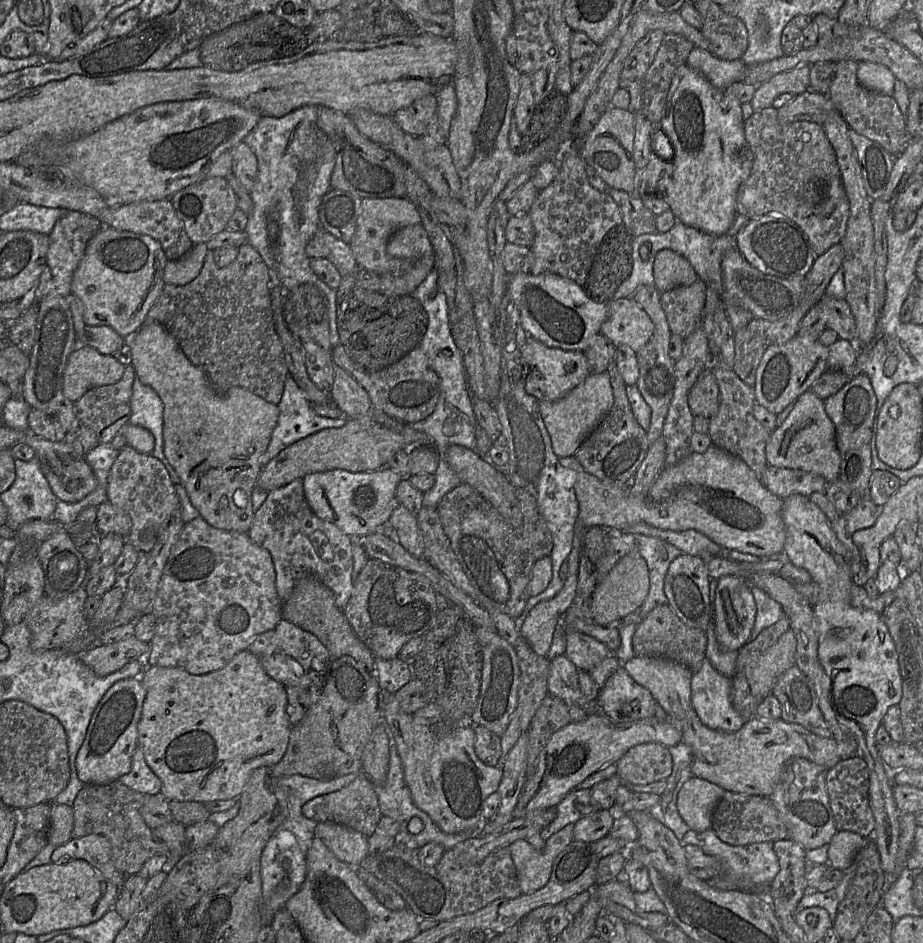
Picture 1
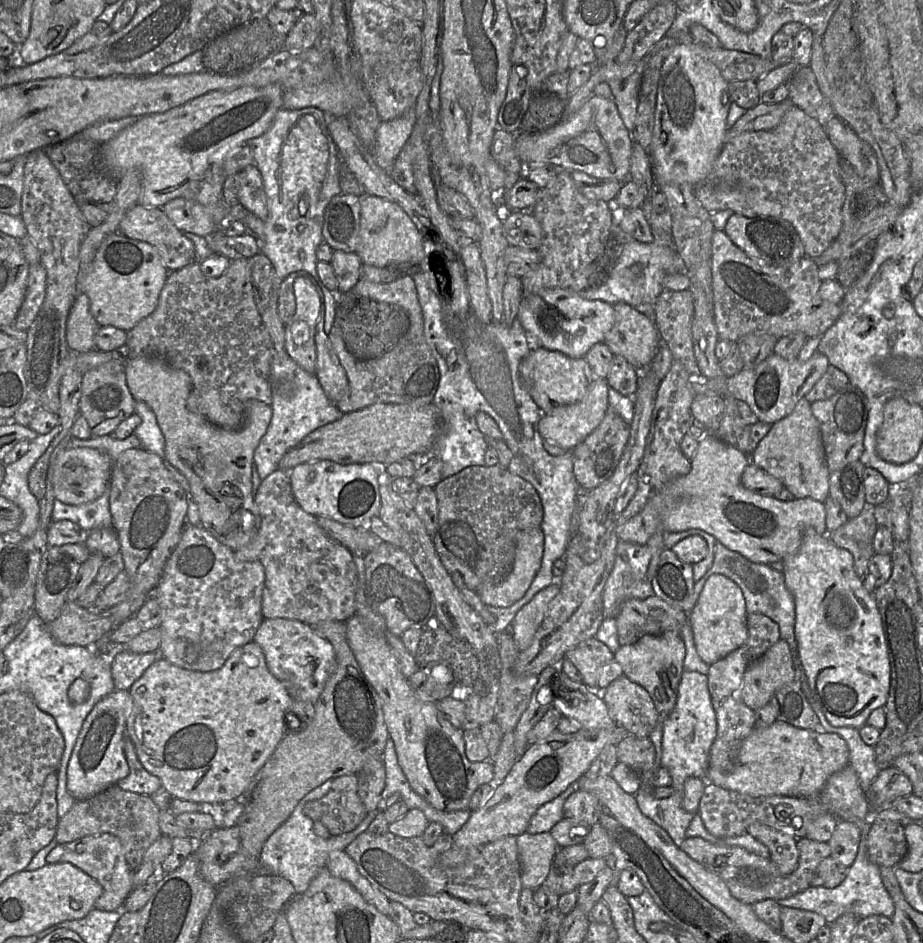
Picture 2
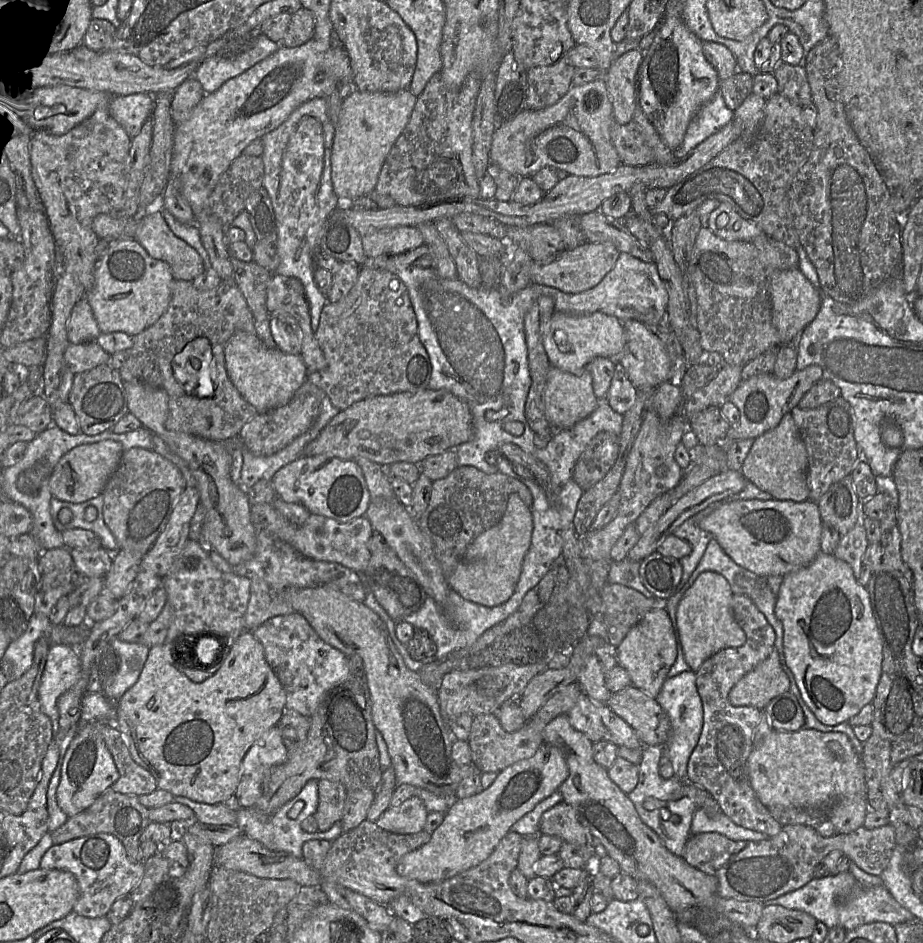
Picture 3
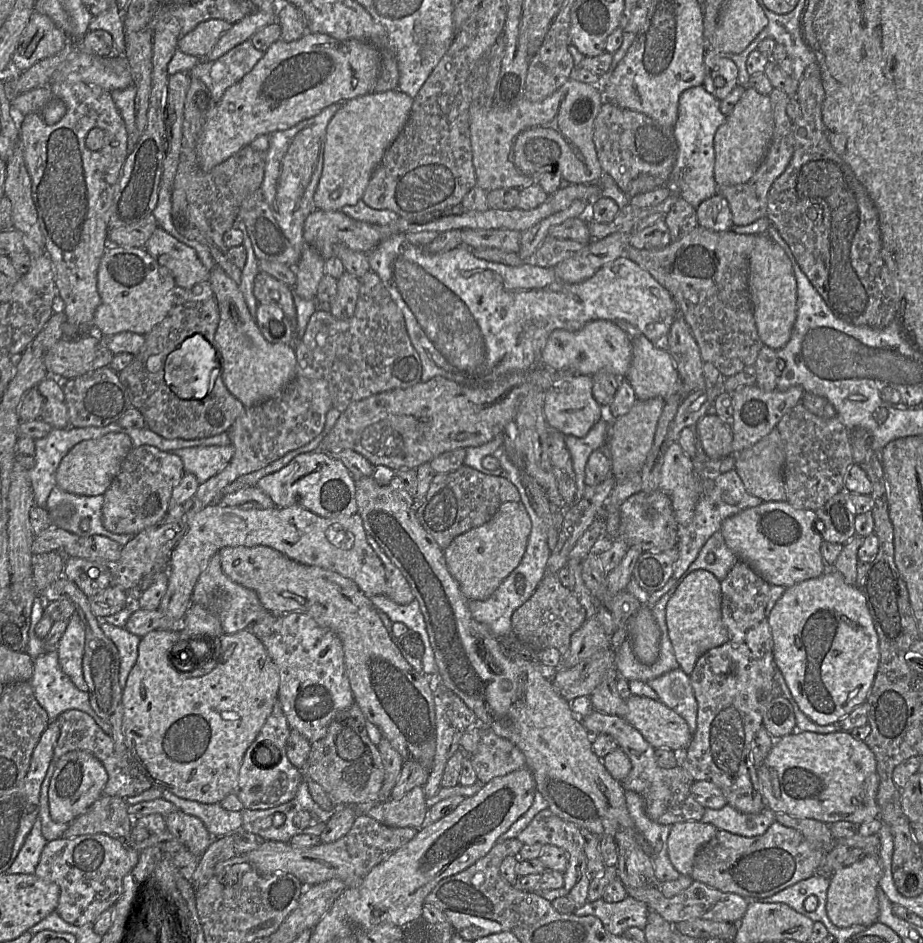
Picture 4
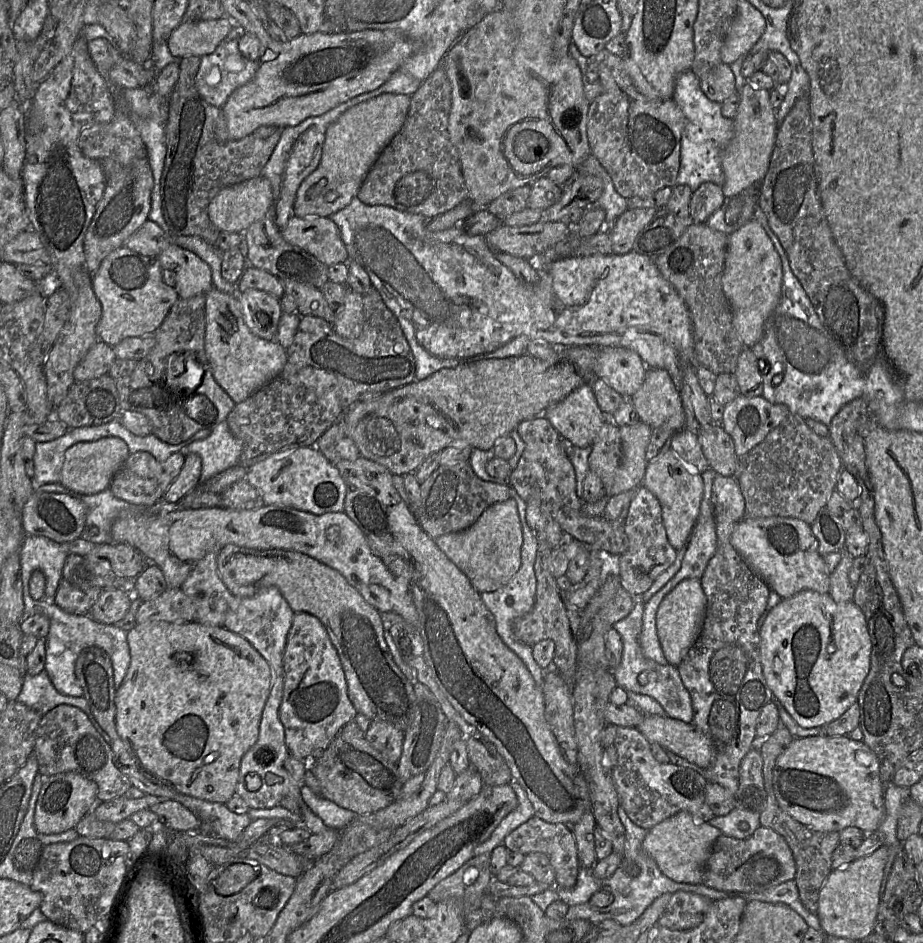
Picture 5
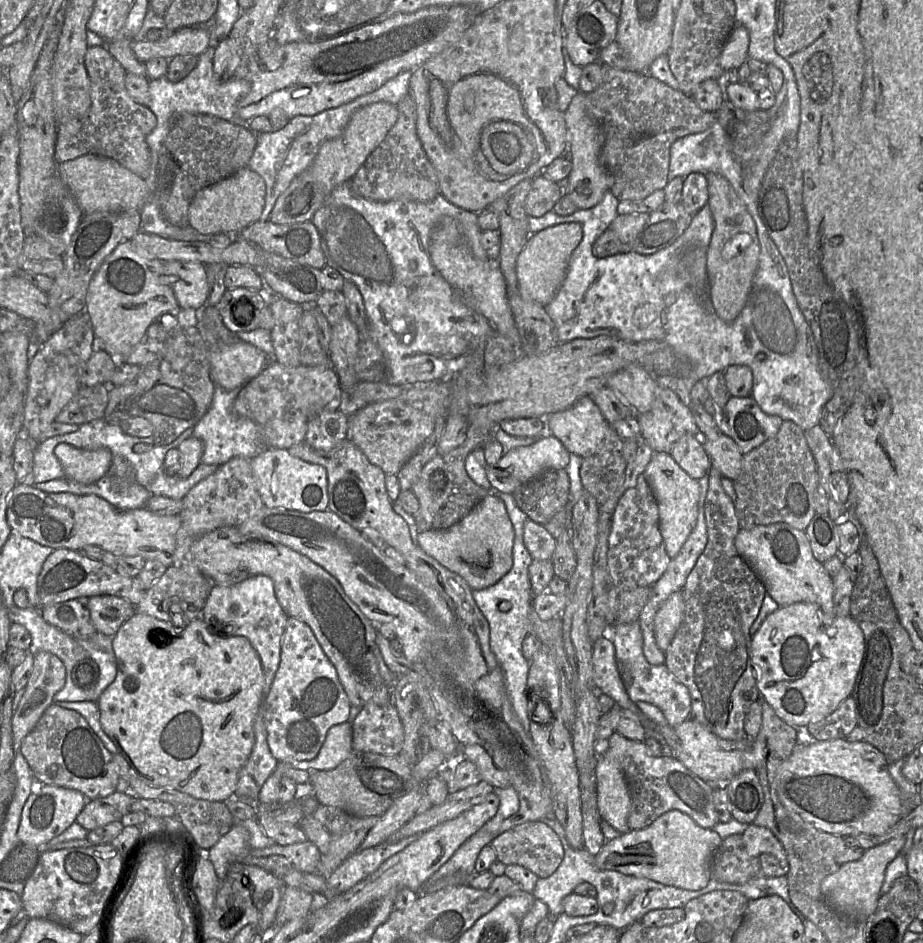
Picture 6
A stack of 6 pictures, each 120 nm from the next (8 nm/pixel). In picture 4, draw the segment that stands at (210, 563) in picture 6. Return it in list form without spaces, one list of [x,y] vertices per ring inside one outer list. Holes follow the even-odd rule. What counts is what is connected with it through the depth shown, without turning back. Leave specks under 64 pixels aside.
[[[267,546],[225,547],[218,554],[225,575],[233,582],[254,590],[261,604],[268,611],[273,614],[306,613],[321,627],[329,629],[337,635],[342,644],[344,664],[354,701],[360,707],[367,721],[377,726],[382,736],[401,755],[403,762],[415,761],[431,769],[436,752],[434,677],[417,672],[404,659],[390,639],[378,616],[377,609],[358,586],[337,572],[299,563]]]

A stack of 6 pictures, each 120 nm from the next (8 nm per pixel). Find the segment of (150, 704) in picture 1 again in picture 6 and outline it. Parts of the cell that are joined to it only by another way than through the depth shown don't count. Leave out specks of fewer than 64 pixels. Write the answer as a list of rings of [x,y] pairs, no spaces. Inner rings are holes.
[[[135,611],[112,637],[112,646],[117,662],[117,676],[100,694],[96,703],[101,727],[113,742],[116,753],[127,761],[129,777],[135,777],[152,787],[173,788],[198,799],[227,802],[234,797],[239,772],[255,744],[254,721],[263,702],[264,673],[260,657],[250,641],[243,636],[214,634],[208,630],[201,617],[195,617],[183,627],[177,627],[169,621]]]

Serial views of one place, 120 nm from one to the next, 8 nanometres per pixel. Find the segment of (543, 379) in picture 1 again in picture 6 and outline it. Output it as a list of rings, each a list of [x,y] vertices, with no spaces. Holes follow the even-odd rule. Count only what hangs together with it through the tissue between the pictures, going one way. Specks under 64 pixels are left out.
[[[589,395],[566,410],[548,415],[546,419],[549,433],[558,438],[569,453],[582,458],[598,451],[609,427]]]

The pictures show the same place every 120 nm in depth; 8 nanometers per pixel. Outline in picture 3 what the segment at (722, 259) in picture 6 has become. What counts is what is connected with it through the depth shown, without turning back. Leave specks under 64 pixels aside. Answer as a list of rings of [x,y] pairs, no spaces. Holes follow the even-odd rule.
[[[798,268],[775,271],[769,278],[769,291],[773,324],[779,332],[781,345],[789,344],[799,338],[817,316],[822,301],[821,291]]]

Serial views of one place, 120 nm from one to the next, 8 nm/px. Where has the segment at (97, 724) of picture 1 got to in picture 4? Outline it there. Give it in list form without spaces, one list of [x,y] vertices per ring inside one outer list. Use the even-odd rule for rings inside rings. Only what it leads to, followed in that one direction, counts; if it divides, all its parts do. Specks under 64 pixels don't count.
[[[74,750],[63,755],[57,762],[48,791],[50,816],[57,823],[69,824],[102,795],[108,780],[103,764],[86,751]]]

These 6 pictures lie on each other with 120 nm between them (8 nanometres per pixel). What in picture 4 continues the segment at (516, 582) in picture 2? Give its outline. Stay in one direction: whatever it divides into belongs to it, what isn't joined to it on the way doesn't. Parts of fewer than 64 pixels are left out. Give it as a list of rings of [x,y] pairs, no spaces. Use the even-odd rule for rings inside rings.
[[[521,502],[501,504],[488,522],[457,536],[443,550],[449,572],[469,600],[484,601],[519,565],[531,532],[530,517]]]

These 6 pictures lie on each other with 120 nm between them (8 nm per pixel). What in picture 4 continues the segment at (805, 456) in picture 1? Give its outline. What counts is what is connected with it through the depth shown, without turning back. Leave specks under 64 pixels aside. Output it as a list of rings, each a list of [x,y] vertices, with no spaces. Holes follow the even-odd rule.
[[[775,428],[761,441],[737,455],[734,470],[749,494],[763,502],[784,502],[784,461],[783,442]]]

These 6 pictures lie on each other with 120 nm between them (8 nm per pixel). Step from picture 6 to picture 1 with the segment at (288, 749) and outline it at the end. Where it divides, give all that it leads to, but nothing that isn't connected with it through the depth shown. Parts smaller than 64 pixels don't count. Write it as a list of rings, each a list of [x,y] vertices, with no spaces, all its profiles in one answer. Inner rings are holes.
[[[282,619],[271,630],[259,634],[247,647],[257,656],[266,674],[285,687],[309,689],[328,664],[328,650],[312,633]]]

